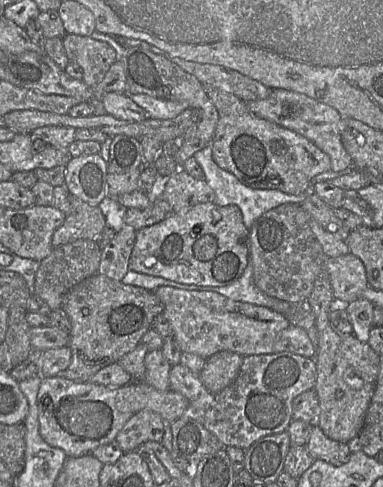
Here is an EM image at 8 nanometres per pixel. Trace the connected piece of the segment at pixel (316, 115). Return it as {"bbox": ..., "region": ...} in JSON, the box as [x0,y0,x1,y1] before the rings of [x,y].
{"bbox":[246,89,353,172],"region":[[[273,89],[268,98],[246,103],[256,116],[293,130],[313,142],[330,157],[333,172],[343,171],[353,165],[341,140],[340,121],[343,117],[335,108],[307,95],[285,89]]]}

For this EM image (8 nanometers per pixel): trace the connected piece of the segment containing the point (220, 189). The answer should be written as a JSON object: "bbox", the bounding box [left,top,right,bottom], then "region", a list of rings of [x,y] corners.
{"bbox":[194,142,304,229],"region":[[[211,142],[202,150],[196,152],[194,158],[204,172],[204,179],[215,192],[217,205],[236,205],[240,208],[243,216],[243,223],[250,229],[253,223],[267,211],[282,204],[301,204],[304,195],[290,195],[276,189],[253,189],[244,185],[232,173],[220,168],[212,158]]]}

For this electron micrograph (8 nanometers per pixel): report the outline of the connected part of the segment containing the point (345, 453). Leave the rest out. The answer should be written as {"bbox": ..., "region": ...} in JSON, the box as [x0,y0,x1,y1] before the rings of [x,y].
{"bbox":[305,424,351,466],"region":[[[316,424],[312,427],[311,435],[305,447],[314,460],[323,460],[334,466],[346,463],[351,453],[347,443],[327,437]]]}

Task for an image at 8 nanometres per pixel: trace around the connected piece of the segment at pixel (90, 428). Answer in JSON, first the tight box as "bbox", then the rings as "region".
{"bbox":[38,376,188,457],"region":[[[61,376],[42,378],[38,395],[39,432],[43,440],[62,449],[68,457],[78,457],[115,440],[116,435],[135,413],[151,410],[168,423],[180,418],[188,399],[172,390],[159,391],[144,382],[108,387],[91,382],[75,382]]]}

